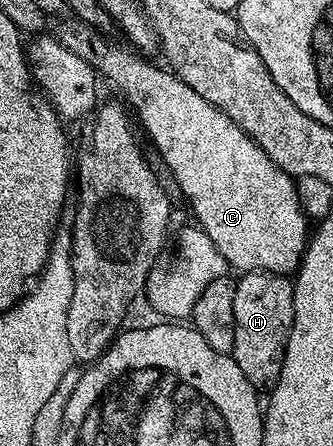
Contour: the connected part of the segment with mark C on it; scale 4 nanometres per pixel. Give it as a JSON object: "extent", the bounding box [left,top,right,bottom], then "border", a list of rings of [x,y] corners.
{"extent":[59,25,310,275],"border":[[[71,25],[61,32],[59,45],[89,62],[97,75],[109,78],[128,97],[127,105],[136,112],[138,122],[140,117],[139,125],[142,130],[144,125],[173,178],[188,197],[199,229],[214,240],[214,248],[222,252],[229,267],[236,272],[265,270],[271,274],[295,275],[308,246],[310,219],[298,200],[292,175],[278,168],[230,116],[202,100],[171,69],[147,62],[144,59],[147,57],[133,52],[127,45],[111,42],[111,37],[96,33],[90,26]]]}

